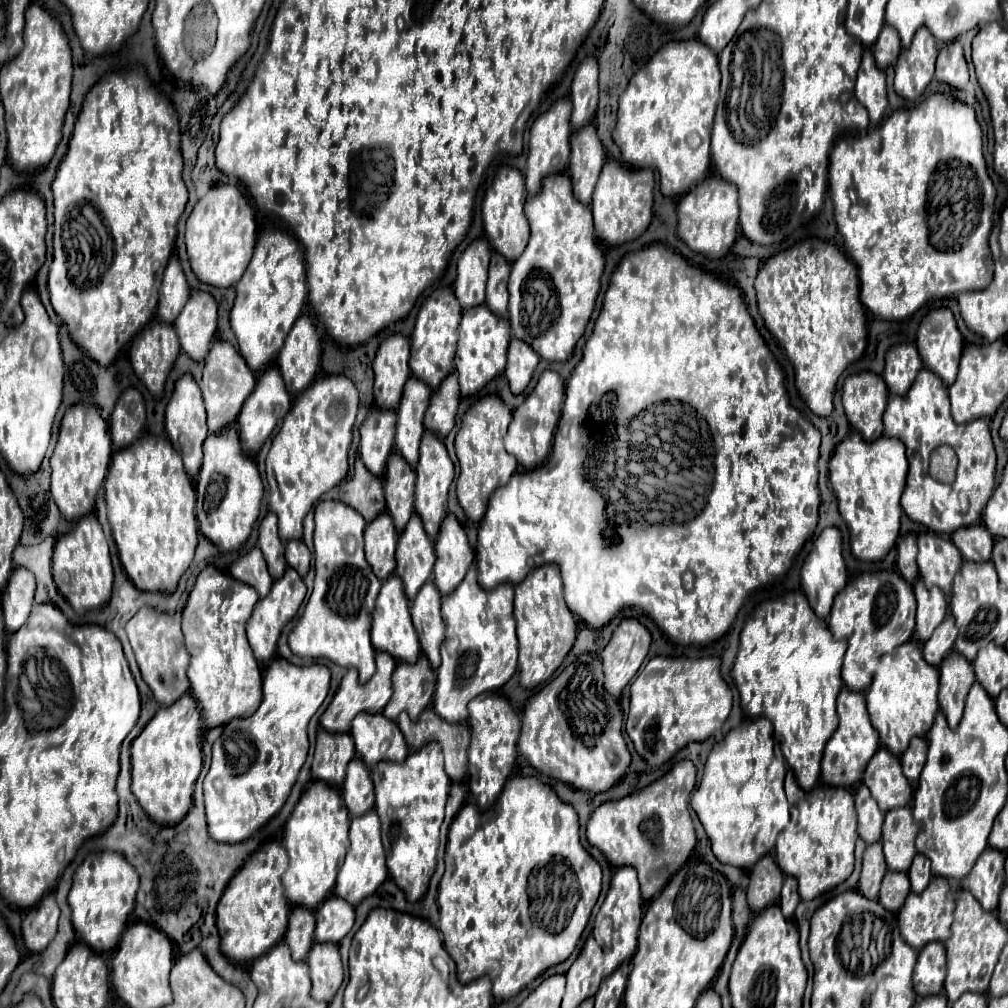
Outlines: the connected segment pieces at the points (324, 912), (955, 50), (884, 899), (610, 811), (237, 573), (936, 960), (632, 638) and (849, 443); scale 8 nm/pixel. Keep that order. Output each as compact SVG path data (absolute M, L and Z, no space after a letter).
M329 895L329 899L325 899L321 907L317 907L315 917L317 917L315 941L321 943L325 941L339 943L355 923L353 907L349 907L345 899L337 899L337 895Z
M953 41L939 51L935 77L957 89L963 89L967 85L969 69L963 55L963 45L959 41Z
M887 871L885 879L881 881L879 903L889 911L899 911L905 897L909 895L909 891L911 891L911 885L909 885L907 873L903 873L903 871Z
M683 759L661 779L633 791L617 801L601 803L589 817L587 839L599 847L611 865L633 865L639 873L641 895L653 899L679 871L695 847L695 827L689 813L691 791L695 789L695 765Z
M255 545L251 547L245 555L241 555L237 561L233 561L231 565L231 575L243 583L249 583L257 589L259 597L263 599L269 589L271 589L271 583L273 583L273 577L269 575L267 571L267 563L265 563L265 557L261 553L261 549Z
M927 943L919 949L919 959L913 973L913 989L917 995L935 995L945 981L945 947L943 943Z
M623 619L611 635L611 641L599 653L603 663L603 687L619 697L625 685L639 671L651 645L651 633L637 619Z
M853 431L837 447L829 461L829 481L837 497L839 511L851 531L851 551L861 561L879 561L899 537L901 493L907 479L905 445L899 439L881 437L865 443L861 433Z

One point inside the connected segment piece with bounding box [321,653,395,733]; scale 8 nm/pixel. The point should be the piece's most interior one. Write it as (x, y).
(352, 697)

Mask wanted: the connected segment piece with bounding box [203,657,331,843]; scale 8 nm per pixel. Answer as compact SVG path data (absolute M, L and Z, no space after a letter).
M271 659L263 671L263 699L255 713L249 717L237 717L223 725L223 735L213 745L213 761L211 769L205 775L205 815L209 825L209 835L221 843L239 843L251 837L265 821L269 821L275 813L281 811L287 801L293 783L297 781L299 769L307 759L309 741L307 741L307 725L315 715L323 699L329 691L331 673L325 665L309 665L297 667L287 663L285 659Z

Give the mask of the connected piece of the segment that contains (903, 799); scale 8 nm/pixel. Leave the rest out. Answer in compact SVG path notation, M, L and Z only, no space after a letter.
M881 745L873 759L869 761L863 775L863 783L869 787L881 811L905 807L911 803L913 785L903 775L899 757L893 755L885 745Z

